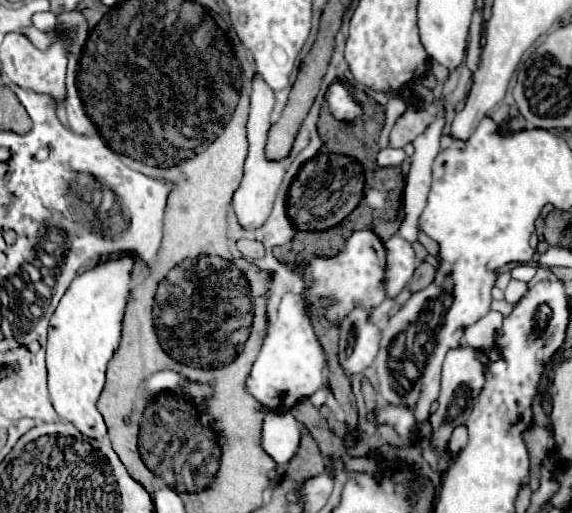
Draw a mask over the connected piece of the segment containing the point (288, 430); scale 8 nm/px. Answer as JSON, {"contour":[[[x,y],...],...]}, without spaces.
{"contour":[[[269,411],[263,421],[263,449],[277,465],[287,465],[299,449],[301,429],[289,411]]]}

